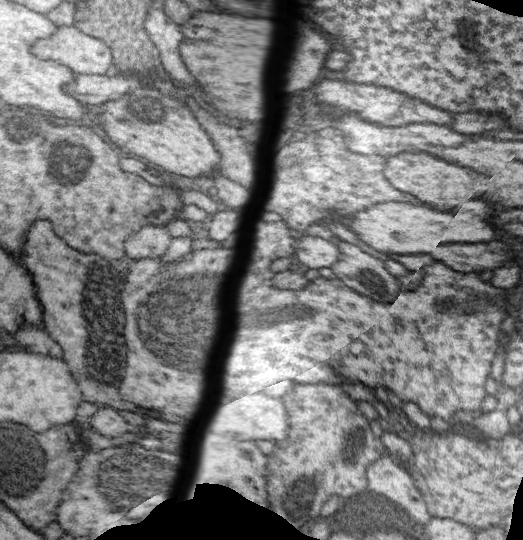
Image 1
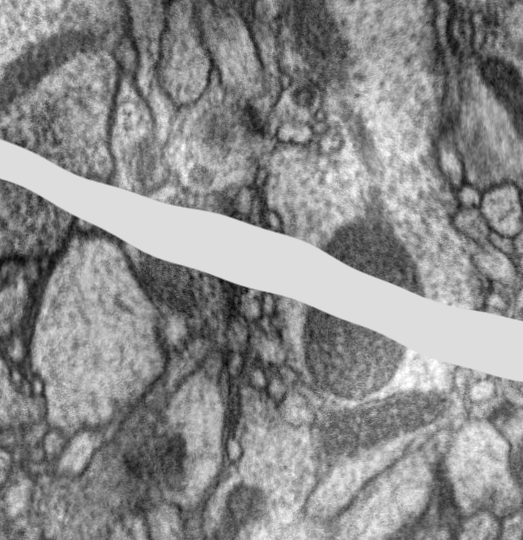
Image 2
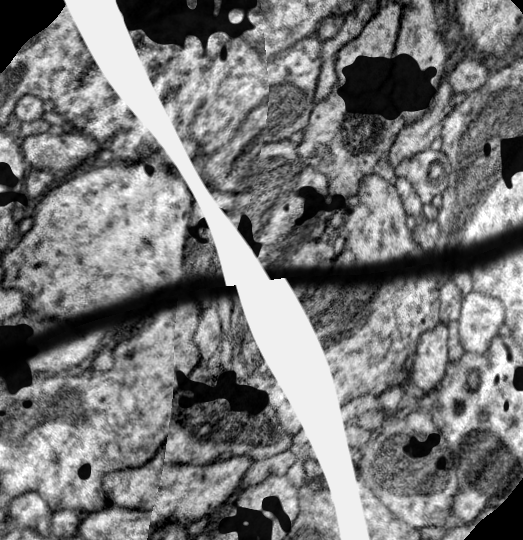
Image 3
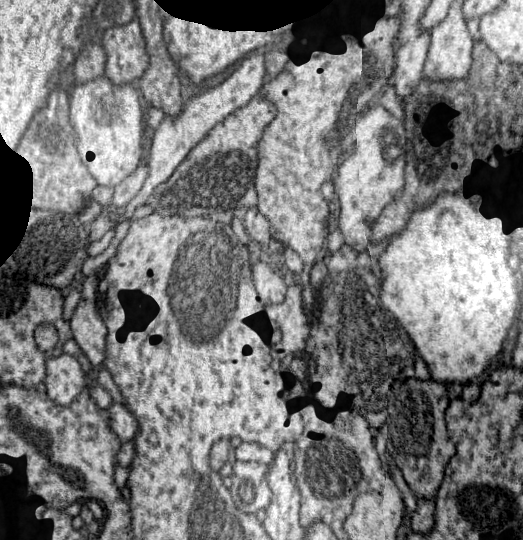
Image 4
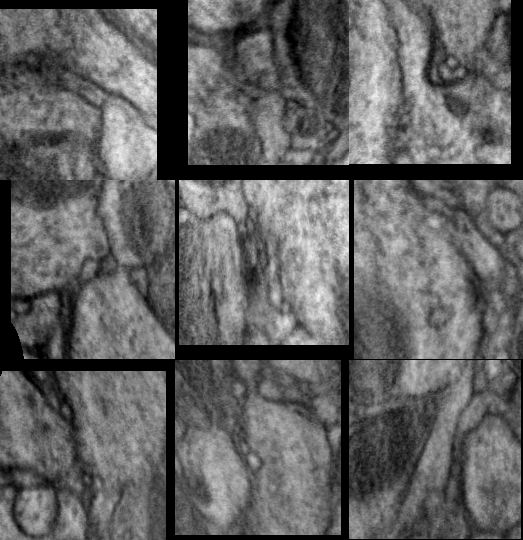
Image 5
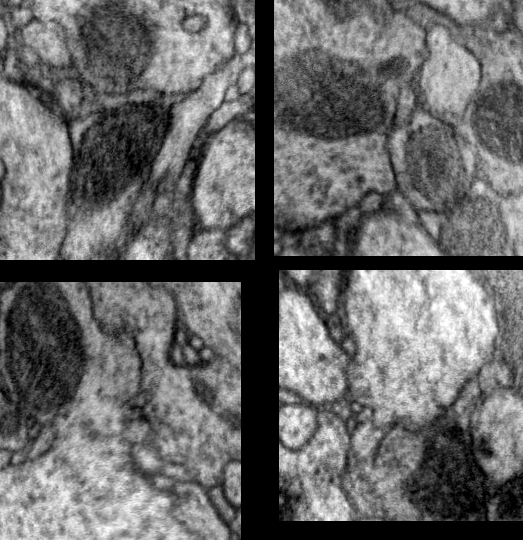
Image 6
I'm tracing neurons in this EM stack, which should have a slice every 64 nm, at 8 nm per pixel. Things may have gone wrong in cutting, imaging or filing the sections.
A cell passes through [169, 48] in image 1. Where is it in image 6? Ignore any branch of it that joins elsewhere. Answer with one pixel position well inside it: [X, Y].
[366, 438]

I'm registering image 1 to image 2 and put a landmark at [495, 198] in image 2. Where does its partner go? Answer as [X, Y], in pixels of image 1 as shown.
[272, 412]

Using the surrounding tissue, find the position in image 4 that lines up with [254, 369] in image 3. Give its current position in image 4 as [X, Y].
[204, 231]

